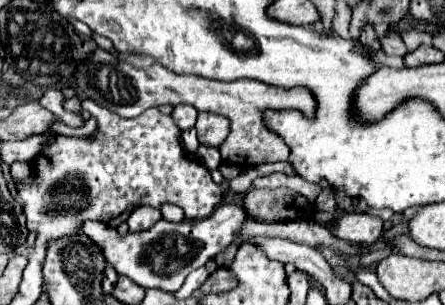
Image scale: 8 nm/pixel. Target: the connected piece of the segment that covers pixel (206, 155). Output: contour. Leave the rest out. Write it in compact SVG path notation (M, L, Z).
M199 145L197 155L199 155L201 163L203 163L207 169L217 169L217 167L221 165L221 155L219 155L219 149L217 149L217 147Z

